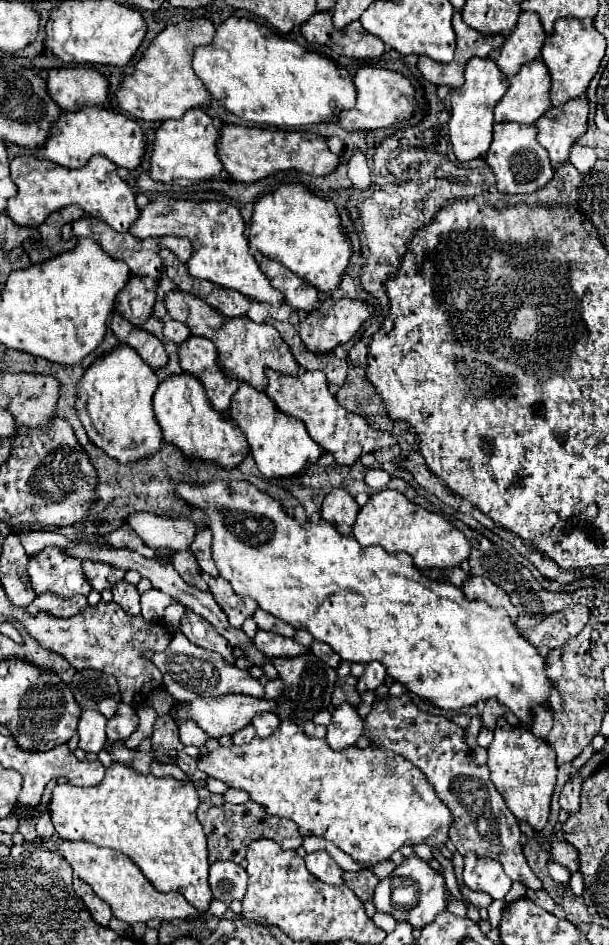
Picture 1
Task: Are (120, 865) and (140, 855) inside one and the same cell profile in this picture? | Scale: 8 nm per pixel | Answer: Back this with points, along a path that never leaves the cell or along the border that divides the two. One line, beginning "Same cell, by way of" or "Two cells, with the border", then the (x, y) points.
Two cells, with the border (88, 843), (120, 851), (123, 855), (126, 855), (141, 869), (149, 883), (152, 883), (153, 887), (158, 891)

